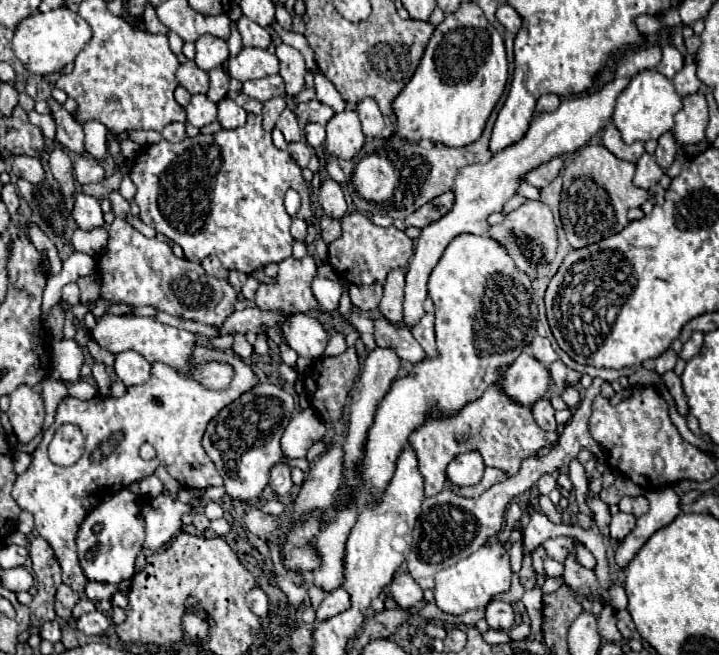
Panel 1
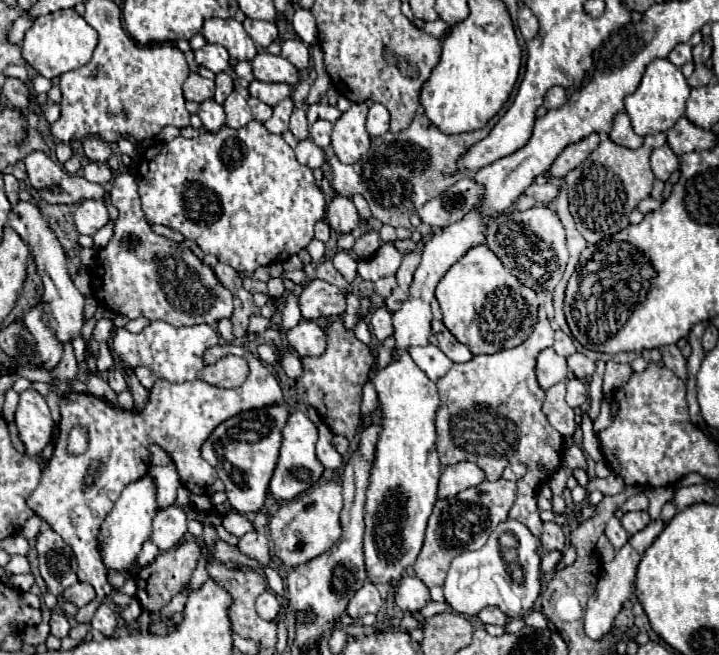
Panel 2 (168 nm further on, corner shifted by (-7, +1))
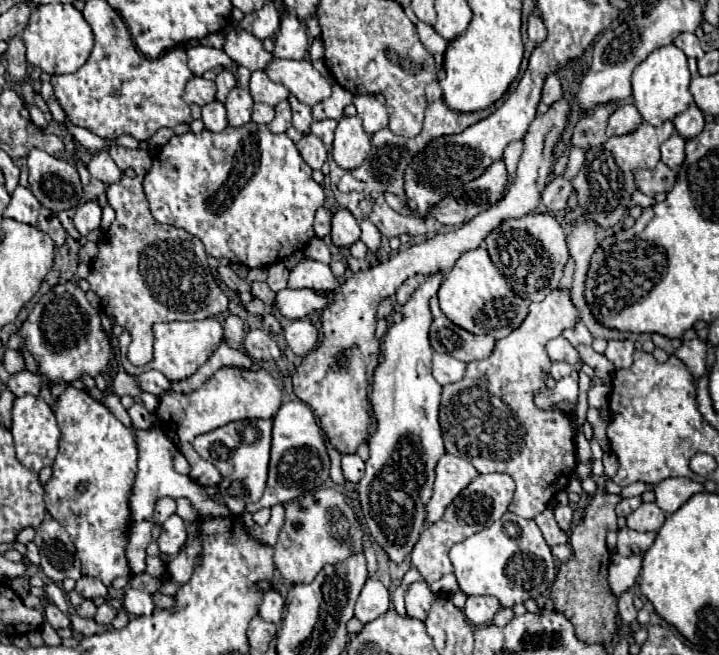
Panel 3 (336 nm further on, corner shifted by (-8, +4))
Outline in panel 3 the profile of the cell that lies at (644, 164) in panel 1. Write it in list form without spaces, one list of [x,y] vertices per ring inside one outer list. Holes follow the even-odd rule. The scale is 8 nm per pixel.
[[[671,134],[667,142],[661,144],[661,162],[671,170],[677,170],[685,160],[685,140],[679,134]]]

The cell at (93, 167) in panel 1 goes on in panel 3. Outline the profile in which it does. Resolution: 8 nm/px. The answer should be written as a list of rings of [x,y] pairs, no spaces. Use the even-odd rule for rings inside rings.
[[[99,152],[91,158],[91,162],[87,164],[87,170],[93,178],[101,180],[103,184],[113,184],[113,182],[119,182],[119,178],[123,176],[123,172],[117,168],[117,164],[107,156],[107,152]]]

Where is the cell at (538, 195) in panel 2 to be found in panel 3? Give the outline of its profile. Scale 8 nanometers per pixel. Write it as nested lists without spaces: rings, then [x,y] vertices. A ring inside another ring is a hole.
[[[573,148],[571,154],[569,154],[569,162],[567,162],[567,168],[565,168],[563,178],[565,178],[565,180],[575,178],[577,172],[579,172],[579,168],[583,166],[583,160],[585,160],[585,150],[581,150],[581,148]]]

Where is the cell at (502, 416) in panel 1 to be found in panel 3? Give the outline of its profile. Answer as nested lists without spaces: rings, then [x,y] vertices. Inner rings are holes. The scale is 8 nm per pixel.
[[[551,290],[545,296],[545,300],[533,302],[529,306],[527,320],[523,320],[523,324],[515,328],[511,336],[497,340],[489,358],[467,364],[465,376],[459,382],[443,386],[439,424],[443,430],[445,450],[453,456],[469,460],[481,474],[507,472],[517,484],[515,496],[509,504],[509,512],[521,518],[535,518],[539,512],[543,512],[551,502],[551,498],[569,484],[577,464],[573,432],[567,416],[547,408],[539,408],[535,404],[535,394],[547,386],[547,376],[551,368],[551,360],[545,352],[545,344],[551,338],[557,338],[563,330],[573,328],[577,320],[579,316],[575,306],[569,300],[569,292]]]

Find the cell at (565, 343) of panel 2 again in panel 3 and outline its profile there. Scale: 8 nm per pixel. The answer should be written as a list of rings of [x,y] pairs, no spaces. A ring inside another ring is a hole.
[[[577,322],[573,328],[565,330],[565,332],[563,332],[563,338],[569,340],[573,346],[579,346],[579,344],[591,344],[591,342],[593,342],[593,338],[591,338],[591,334],[589,334],[589,330],[585,328],[583,322]]]

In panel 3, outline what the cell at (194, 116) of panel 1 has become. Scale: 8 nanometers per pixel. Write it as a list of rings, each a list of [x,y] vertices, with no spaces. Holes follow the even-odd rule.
[[[211,102],[211,104],[205,104],[203,108],[203,124],[207,130],[211,132],[221,132],[225,130],[227,126],[227,112],[225,112],[225,106],[221,102]]]

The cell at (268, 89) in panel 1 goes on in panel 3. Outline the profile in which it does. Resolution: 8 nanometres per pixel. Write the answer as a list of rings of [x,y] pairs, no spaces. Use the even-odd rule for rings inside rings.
[[[253,72],[251,76],[251,96],[255,102],[263,102],[269,106],[277,106],[281,100],[289,96],[289,90],[283,84],[271,82],[265,72]]]

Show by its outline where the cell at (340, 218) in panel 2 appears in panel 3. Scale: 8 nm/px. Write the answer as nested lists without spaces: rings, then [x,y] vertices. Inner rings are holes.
[[[339,208],[335,214],[333,214],[333,220],[331,220],[331,240],[335,246],[343,248],[343,246],[351,246],[355,240],[359,240],[359,224],[357,224],[357,218],[345,210],[345,208]]]

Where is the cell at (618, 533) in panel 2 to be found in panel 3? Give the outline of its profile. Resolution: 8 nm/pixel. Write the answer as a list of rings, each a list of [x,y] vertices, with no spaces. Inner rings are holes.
[[[619,528],[617,530],[617,552],[627,556],[631,552],[645,552],[653,540],[655,532],[635,532],[631,528]]]

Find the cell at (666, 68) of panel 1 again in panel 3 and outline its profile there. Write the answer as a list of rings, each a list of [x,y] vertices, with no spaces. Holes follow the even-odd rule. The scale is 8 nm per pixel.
[[[679,34],[673,42],[679,50],[683,50],[683,54],[687,58],[699,58],[703,56],[703,50],[701,50],[701,44],[699,44],[699,38],[695,34]]]

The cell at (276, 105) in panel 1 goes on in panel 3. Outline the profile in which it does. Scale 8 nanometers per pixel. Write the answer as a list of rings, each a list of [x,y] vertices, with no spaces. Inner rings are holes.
[[[287,100],[275,106],[275,118],[267,126],[271,132],[285,132],[291,126],[291,106]]]

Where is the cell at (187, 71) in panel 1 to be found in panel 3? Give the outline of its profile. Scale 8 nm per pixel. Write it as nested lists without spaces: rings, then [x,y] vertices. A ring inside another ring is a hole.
[[[193,76],[185,86],[183,100],[187,104],[197,104],[197,106],[205,106],[205,104],[213,102],[215,100],[215,82],[205,80],[201,76]]]

